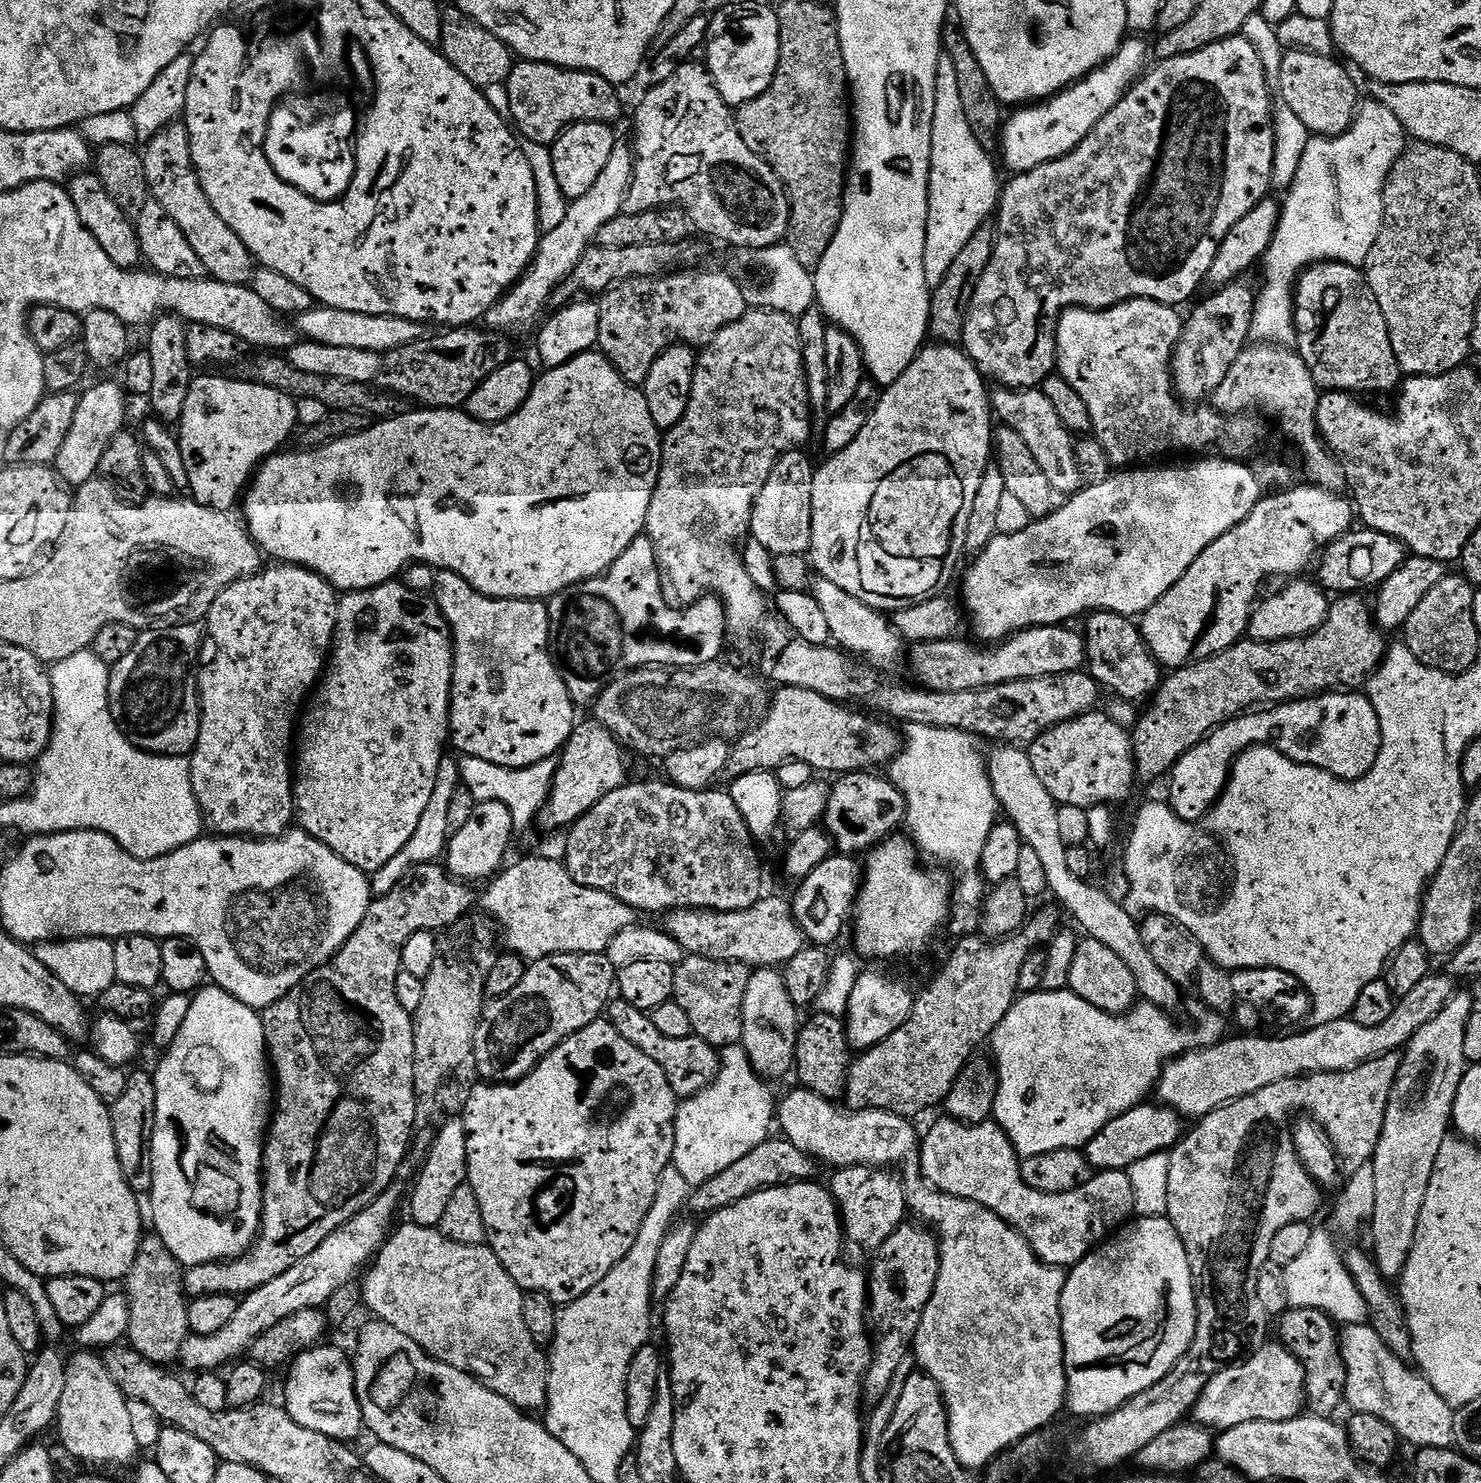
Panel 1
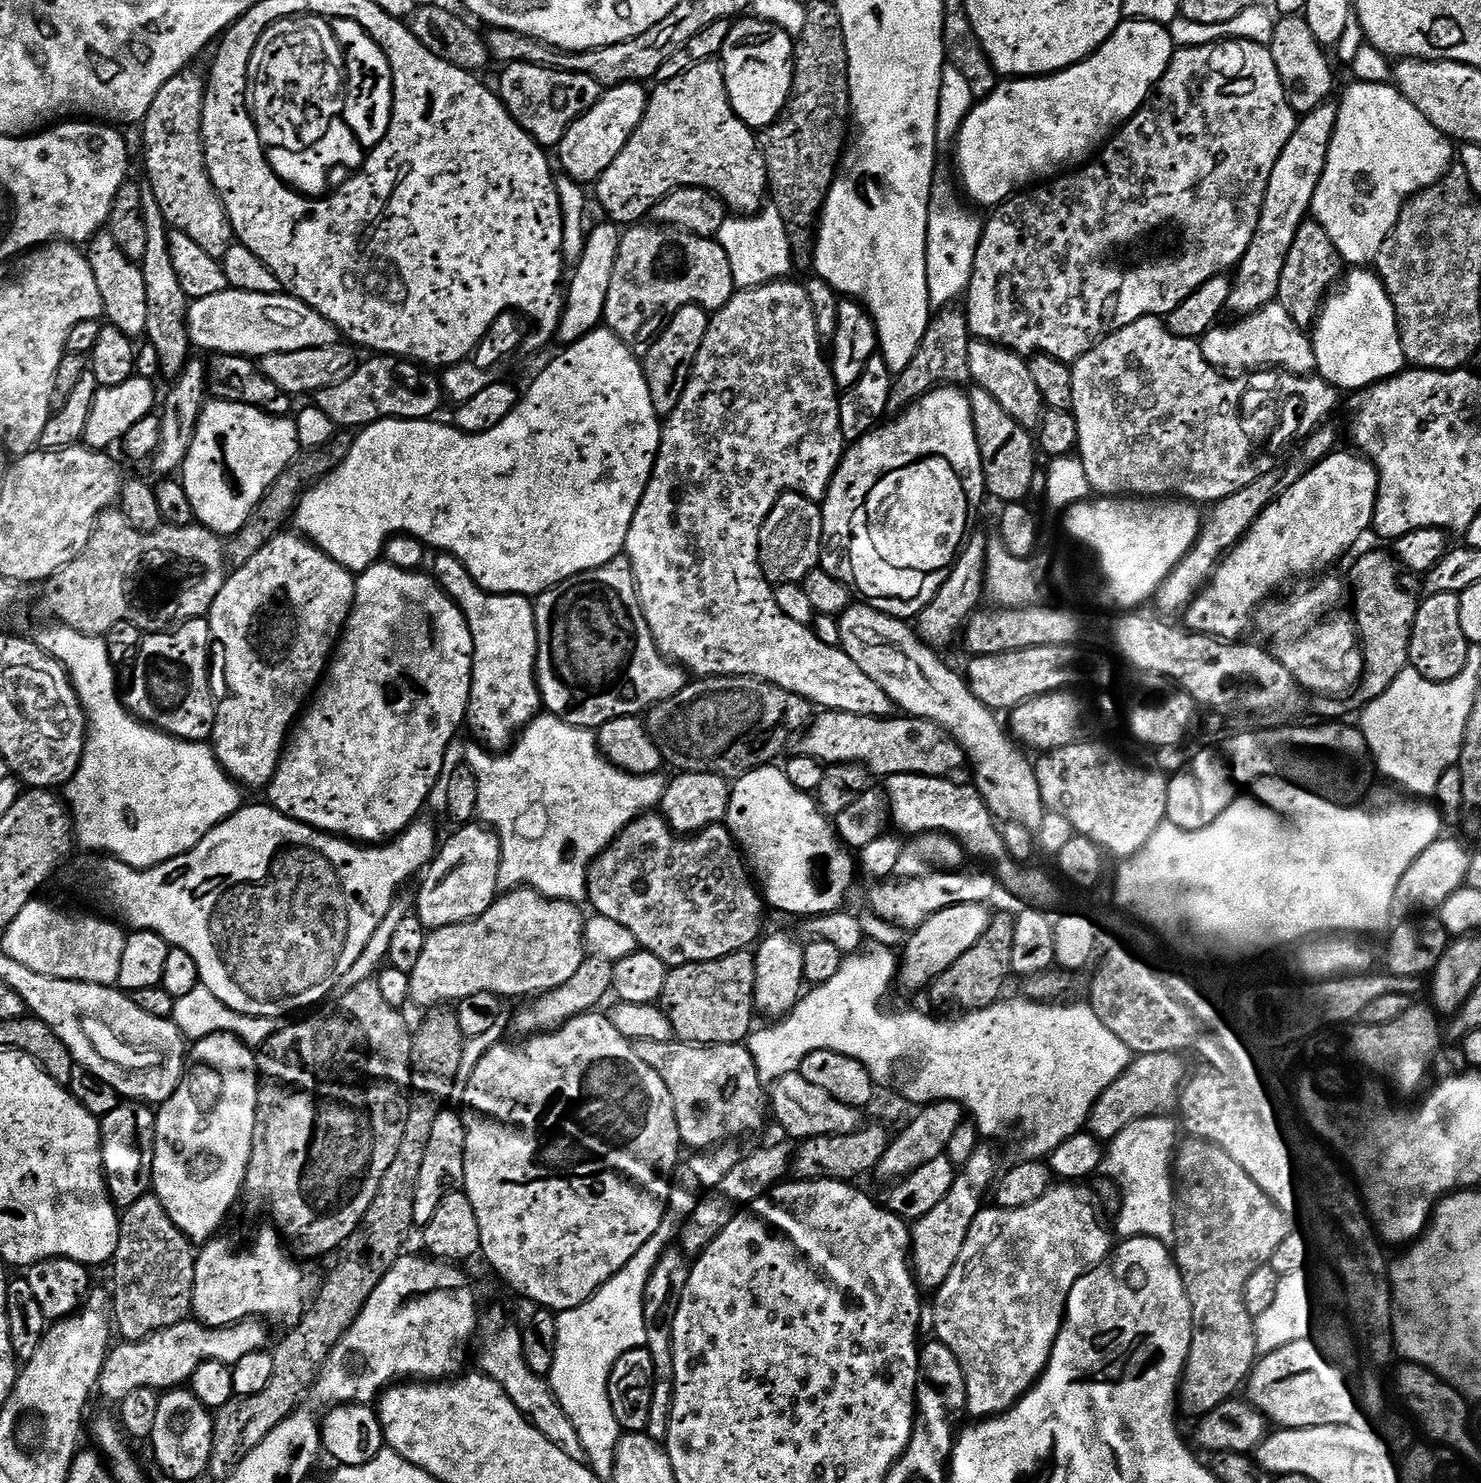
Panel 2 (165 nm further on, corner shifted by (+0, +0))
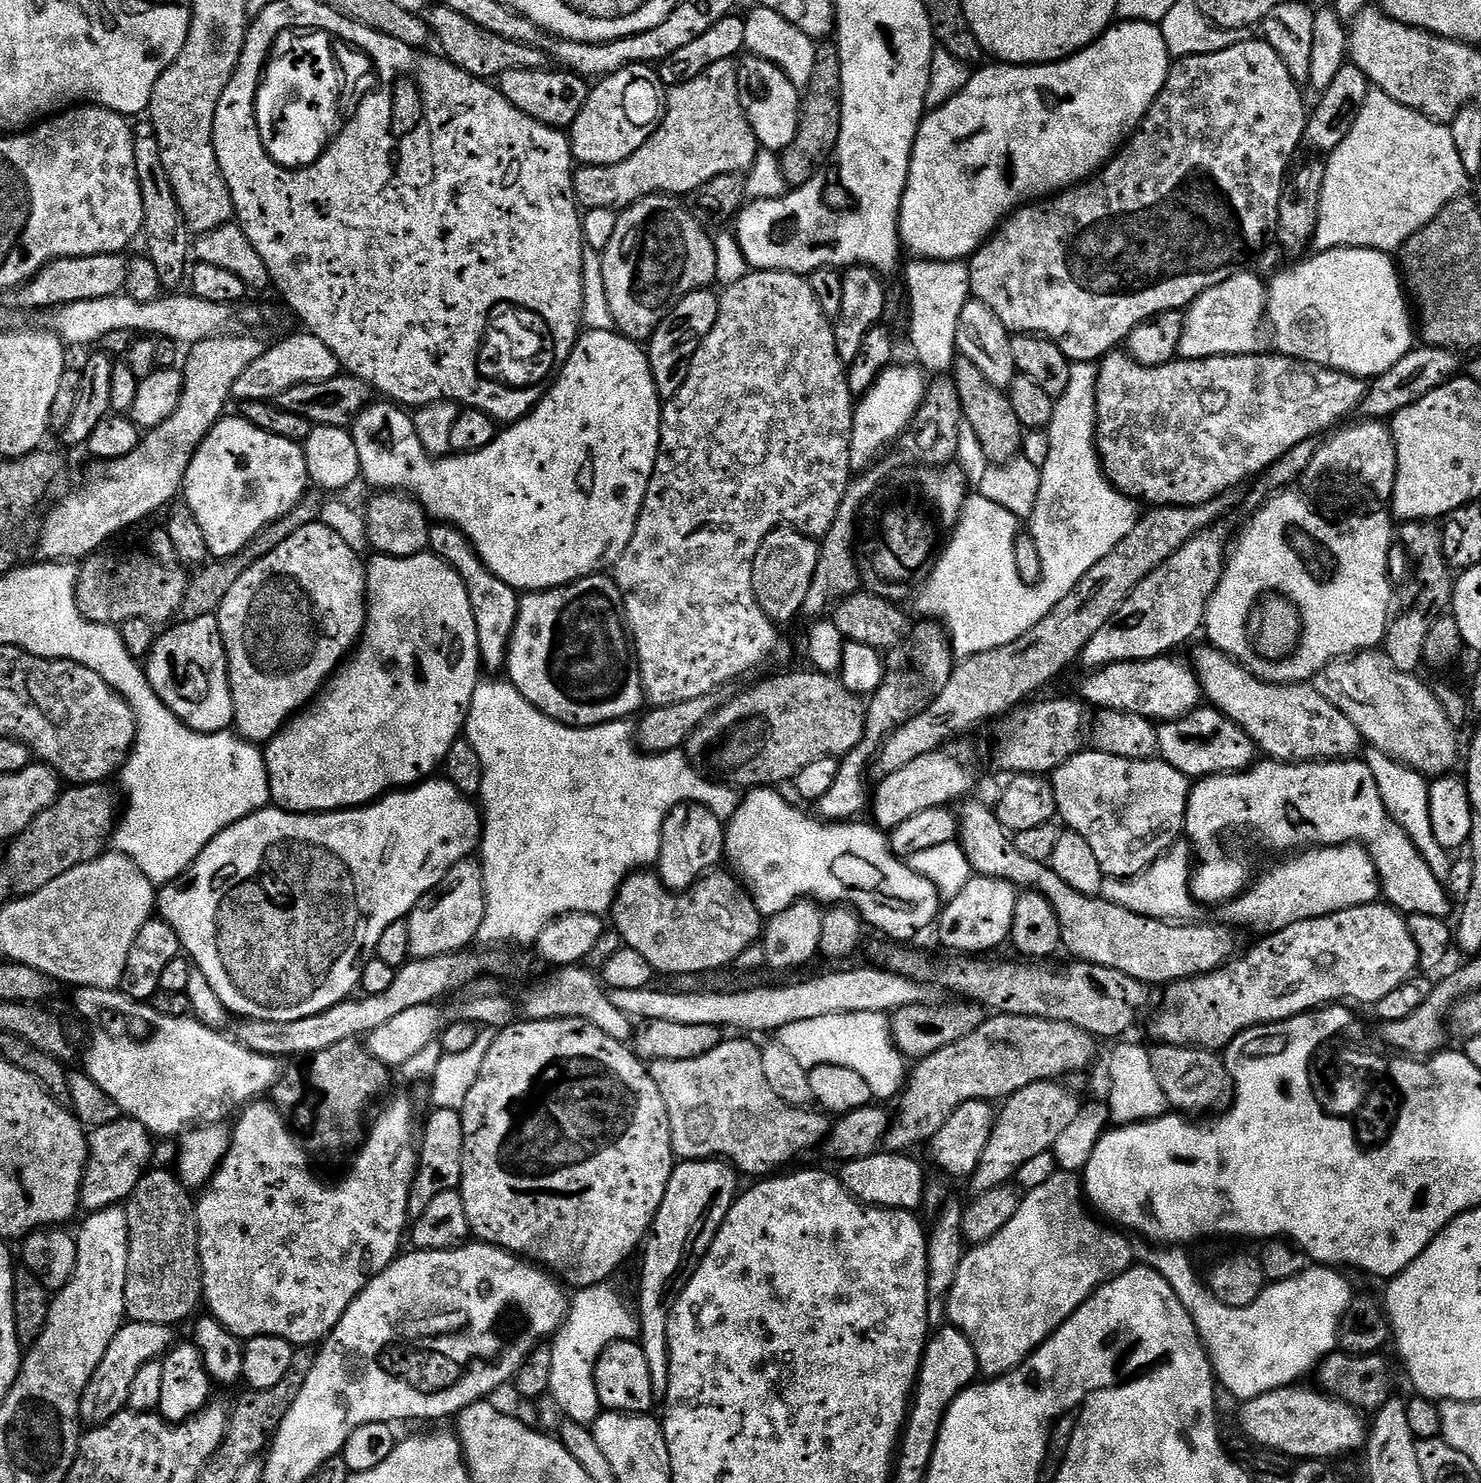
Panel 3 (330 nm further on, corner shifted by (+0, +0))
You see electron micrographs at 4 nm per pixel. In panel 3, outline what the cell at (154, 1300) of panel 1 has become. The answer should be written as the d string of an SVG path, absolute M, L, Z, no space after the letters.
M154 1168L139 1180L124 1209L128 1230L125 1317L138 1322L171 1320L174 1326L181 1325L200 1306L204 1289L195 1199L173 1171Z

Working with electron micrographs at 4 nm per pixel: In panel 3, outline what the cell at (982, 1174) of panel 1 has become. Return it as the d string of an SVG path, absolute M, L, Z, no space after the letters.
M881 1150L875 1152L873 1156L849 1160L839 1169L838 1175L840 1181L844 1183L844 1188L852 1197L862 1204L871 1204L874 1208L900 1208L904 1212L910 1212L919 1209L924 1204L924 1190L926 1179L924 1180L924 1168L916 1160L911 1160L911 1155L901 1154L899 1152L889 1152Z

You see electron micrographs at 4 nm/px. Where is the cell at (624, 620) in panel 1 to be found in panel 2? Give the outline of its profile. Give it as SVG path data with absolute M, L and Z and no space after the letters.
M623 554L554 586L549 592L541 592L534 607L538 634L536 685L540 688L540 702L551 715L570 726L598 730L614 718L640 716L652 705L674 698L690 683L689 673L665 660L656 649L642 614L632 567Z

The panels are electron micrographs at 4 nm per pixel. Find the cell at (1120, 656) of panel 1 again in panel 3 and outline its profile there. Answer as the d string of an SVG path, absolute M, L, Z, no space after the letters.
M1211 706L1195 708L1177 720L1161 723L1158 727L1158 746L1159 759L1189 778L1243 772L1245 768L1252 767L1258 756L1258 749L1250 737L1234 721Z

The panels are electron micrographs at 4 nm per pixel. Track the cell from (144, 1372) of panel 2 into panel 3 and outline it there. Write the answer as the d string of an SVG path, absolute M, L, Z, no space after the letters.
M126 1322L114 1334L114 1342L106 1346L106 1354L102 1362L98 1362L98 1370L90 1378L86 1390L80 1399L80 1418L85 1425L95 1426L114 1418L120 1412L125 1411L128 1403L128 1391L130 1382L134 1382L138 1370L142 1370L144 1364L152 1360L160 1360L164 1353L172 1347L174 1337L173 1329L166 1325L155 1325L151 1322Z

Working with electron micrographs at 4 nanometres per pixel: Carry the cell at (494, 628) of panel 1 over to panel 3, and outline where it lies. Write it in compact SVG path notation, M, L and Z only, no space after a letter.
M436 522L432 524L428 546L432 555L444 560L462 578L466 586L466 594L470 594L470 606L474 610L474 622L478 626L478 650L480 663L489 673L496 672L508 663L508 647L514 634L514 626L520 609L520 596L517 589L512 588L502 578L498 578L482 562L476 547L468 541L468 536L454 524Z

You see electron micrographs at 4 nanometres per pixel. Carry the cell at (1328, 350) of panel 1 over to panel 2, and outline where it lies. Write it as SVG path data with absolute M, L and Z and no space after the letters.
M1316 219L1305 220L1302 226L1298 226L1298 234L1294 234L1294 246L1290 246L1290 254L1286 254L1278 297L1279 304L1284 307L1286 314L1290 314L1290 318L1294 318L1299 328L1308 330L1315 325L1326 297L1341 279L1340 268L1342 269L1342 253L1330 242L1330 234L1326 234Z

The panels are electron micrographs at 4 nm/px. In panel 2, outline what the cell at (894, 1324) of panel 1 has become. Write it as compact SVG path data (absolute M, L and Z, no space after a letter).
M987 1146L976 1148L974 1154L970 1154L970 1162L963 1164L959 1171L953 1175L952 1186L942 1198L942 1202L938 1202L938 1206L934 1206L934 1210L930 1210L930 1214L918 1218L911 1225L912 1251L910 1259L916 1283L921 1289L938 1290L946 1282L946 1278L950 1278L950 1270L954 1270L954 1262L958 1262L958 1254L962 1254L962 1246L966 1246L966 1234L970 1234L970 1226L974 1222L974 1218L978 1218L981 1208L985 1207L984 1191L987 1188L989 1191L997 1179L995 1154Z

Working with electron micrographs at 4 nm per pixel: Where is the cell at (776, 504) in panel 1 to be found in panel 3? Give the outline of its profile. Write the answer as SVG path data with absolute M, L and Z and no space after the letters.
M795 526L776 528L766 534L762 546L758 546L758 554L752 567L754 594L762 610L777 625L790 623L799 614L800 607L810 600L819 561L819 543L809 533L800 532Z

